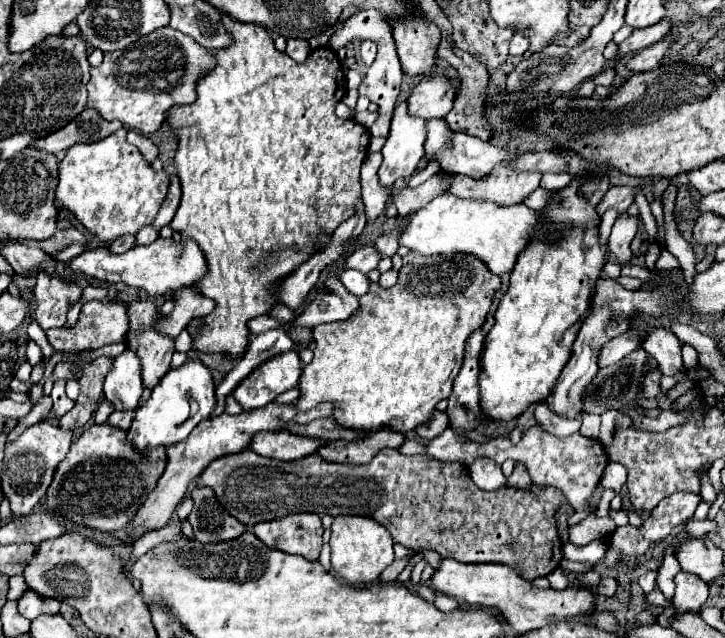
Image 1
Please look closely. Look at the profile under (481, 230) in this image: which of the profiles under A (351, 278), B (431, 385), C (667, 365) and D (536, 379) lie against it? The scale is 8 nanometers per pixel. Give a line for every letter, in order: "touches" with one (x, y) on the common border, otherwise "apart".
A: apart
B: touches (458, 253)
C: apart
D: touches (520, 253)

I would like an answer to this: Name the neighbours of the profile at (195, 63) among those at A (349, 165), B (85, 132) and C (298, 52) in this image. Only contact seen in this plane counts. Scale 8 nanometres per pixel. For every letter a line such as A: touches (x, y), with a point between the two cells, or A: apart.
A: touches (195, 88)
B: touches (102, 117)
C: apart

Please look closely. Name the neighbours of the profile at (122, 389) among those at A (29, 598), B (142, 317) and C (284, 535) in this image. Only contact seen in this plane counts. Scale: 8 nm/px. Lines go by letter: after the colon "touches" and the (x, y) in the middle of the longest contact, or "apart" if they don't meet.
A: apart
B: touches (140, 364)
C: apart

